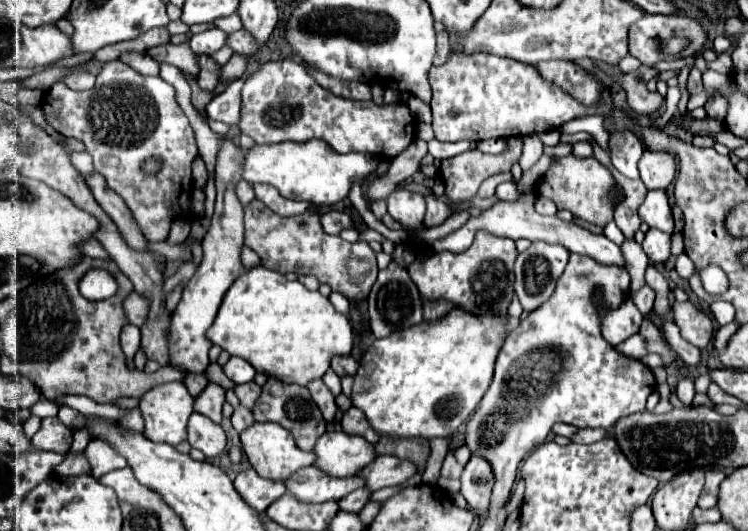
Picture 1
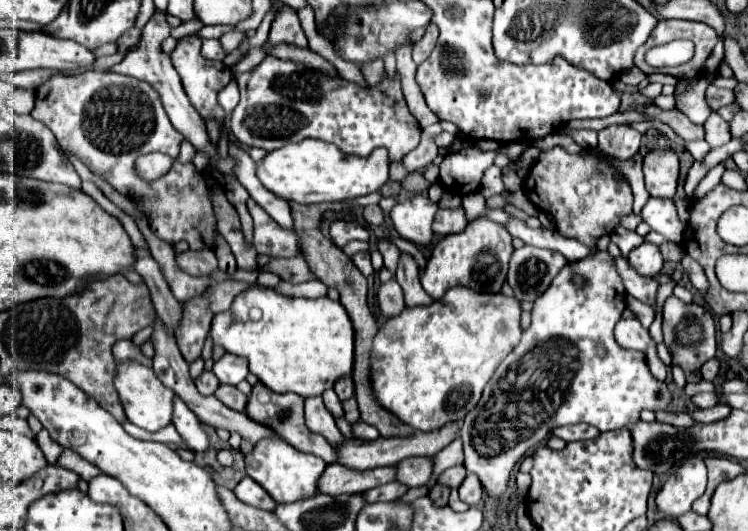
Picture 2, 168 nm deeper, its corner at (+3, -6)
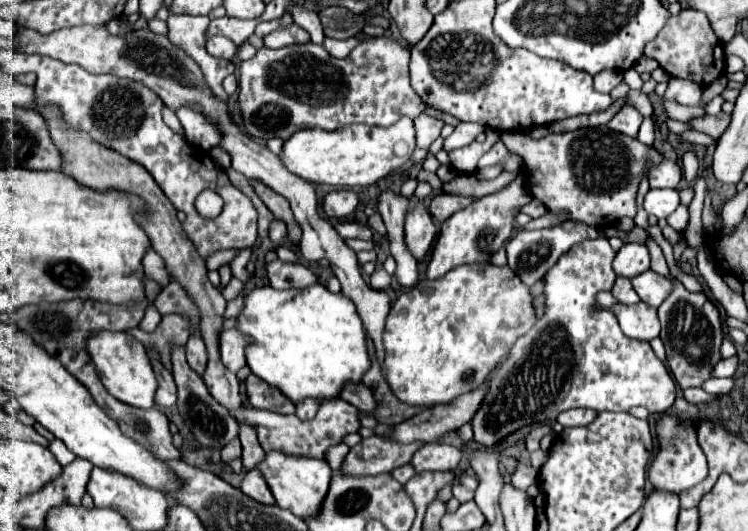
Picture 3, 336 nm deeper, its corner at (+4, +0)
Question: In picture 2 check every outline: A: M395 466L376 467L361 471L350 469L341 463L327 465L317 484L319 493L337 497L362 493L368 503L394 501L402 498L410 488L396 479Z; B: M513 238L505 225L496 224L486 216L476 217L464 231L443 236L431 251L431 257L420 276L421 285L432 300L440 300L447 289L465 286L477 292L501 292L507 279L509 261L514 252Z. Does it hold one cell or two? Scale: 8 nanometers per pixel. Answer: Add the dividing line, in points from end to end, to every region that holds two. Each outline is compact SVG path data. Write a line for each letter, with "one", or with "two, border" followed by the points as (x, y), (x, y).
A: two, border (394, 480), (374, 486), (362, 493)
B: one

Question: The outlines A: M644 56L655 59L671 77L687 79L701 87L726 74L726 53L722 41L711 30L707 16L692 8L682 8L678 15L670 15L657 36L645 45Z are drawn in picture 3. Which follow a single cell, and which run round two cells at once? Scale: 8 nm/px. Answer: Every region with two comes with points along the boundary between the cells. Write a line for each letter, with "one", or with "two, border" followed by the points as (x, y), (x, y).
A: one

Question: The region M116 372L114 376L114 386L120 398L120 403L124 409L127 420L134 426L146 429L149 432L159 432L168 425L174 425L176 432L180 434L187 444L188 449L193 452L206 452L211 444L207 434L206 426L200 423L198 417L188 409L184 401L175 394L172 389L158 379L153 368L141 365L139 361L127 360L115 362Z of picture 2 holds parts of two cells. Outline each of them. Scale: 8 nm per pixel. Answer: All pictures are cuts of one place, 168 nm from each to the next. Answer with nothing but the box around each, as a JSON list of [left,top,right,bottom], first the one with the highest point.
[[114,361,175,432],[172,394,211,452]]

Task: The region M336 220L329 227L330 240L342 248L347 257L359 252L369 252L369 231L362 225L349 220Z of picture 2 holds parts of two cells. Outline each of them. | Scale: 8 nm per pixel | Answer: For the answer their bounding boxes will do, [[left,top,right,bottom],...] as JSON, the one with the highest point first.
[[329,220,369,247],[341,241,369,257]]

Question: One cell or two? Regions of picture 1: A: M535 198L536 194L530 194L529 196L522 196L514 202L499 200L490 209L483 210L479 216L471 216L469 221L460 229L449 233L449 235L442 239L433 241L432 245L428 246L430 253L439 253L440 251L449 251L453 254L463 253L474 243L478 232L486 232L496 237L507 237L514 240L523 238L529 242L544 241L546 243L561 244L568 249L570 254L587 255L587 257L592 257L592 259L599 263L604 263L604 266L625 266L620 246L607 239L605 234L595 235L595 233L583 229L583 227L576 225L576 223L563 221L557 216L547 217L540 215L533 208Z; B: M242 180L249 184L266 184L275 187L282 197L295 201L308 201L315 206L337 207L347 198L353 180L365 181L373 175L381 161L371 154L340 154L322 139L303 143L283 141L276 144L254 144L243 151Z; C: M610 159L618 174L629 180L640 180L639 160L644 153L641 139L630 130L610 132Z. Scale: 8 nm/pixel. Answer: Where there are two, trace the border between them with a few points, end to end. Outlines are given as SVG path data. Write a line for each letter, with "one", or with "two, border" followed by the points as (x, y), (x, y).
A: one
B: one
C: one

